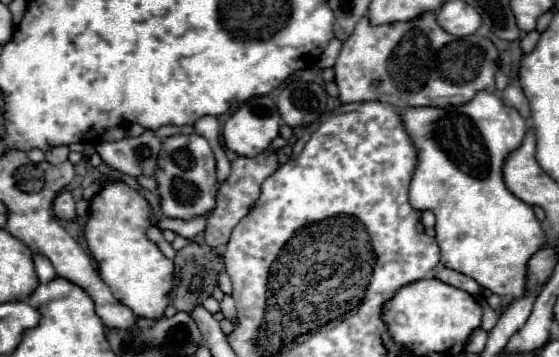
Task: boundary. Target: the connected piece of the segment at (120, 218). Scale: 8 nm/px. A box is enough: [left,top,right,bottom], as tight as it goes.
[85,182,175,318]

